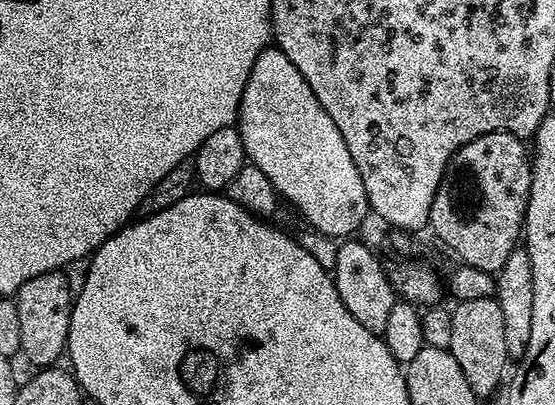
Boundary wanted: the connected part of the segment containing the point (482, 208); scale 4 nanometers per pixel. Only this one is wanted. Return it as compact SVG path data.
M486 133L465 143L451 156L445 175L437 187L437 195L431 204L429 229L439 236L447 249L452 249L462 264L472 265L492 275L505 267L505 259L520 244L523 220L527 214L531 190L532 154L514 133Z

